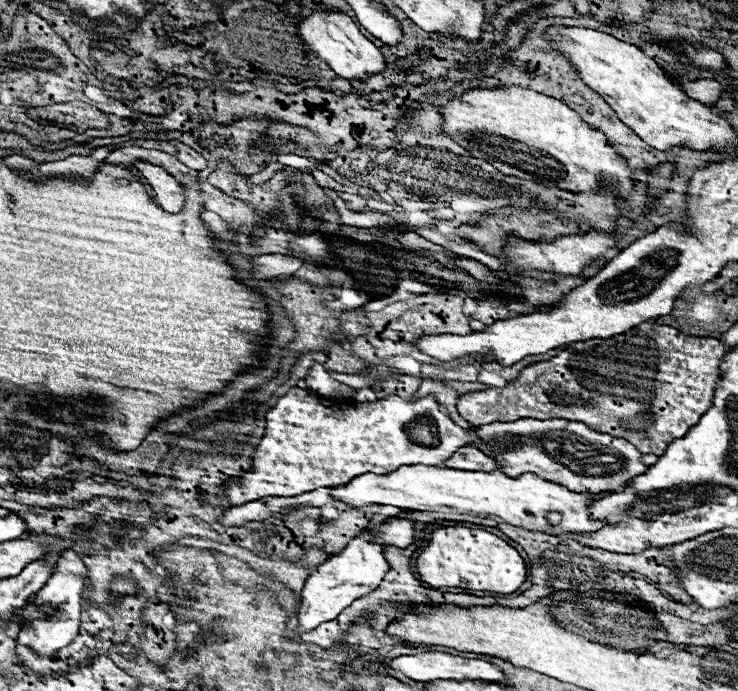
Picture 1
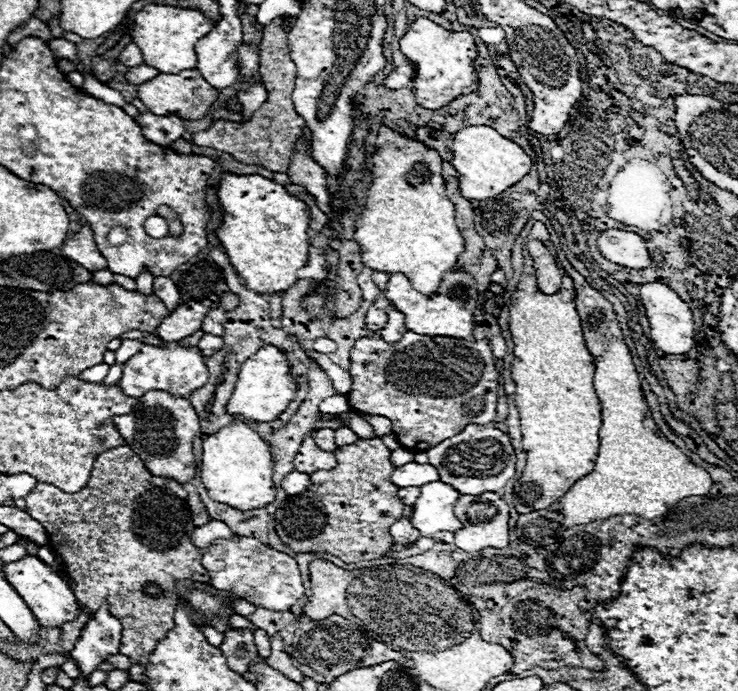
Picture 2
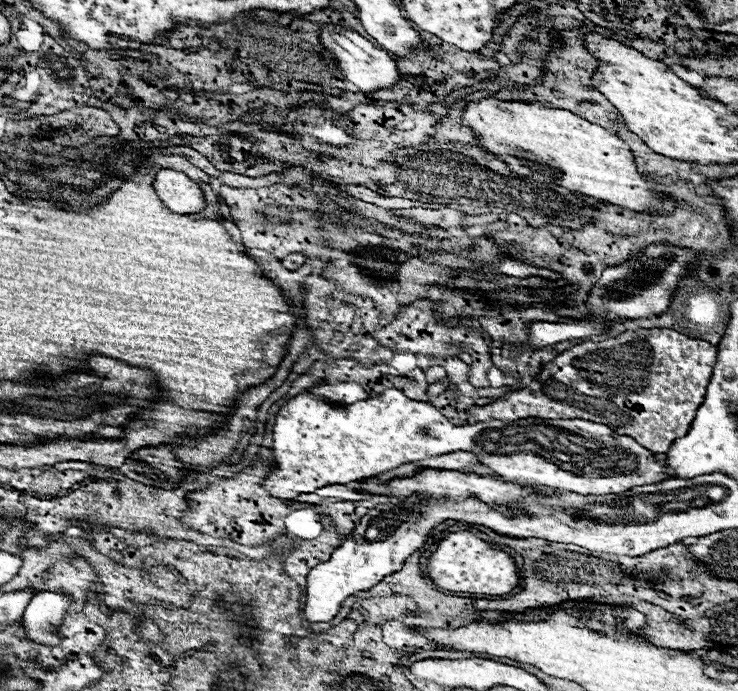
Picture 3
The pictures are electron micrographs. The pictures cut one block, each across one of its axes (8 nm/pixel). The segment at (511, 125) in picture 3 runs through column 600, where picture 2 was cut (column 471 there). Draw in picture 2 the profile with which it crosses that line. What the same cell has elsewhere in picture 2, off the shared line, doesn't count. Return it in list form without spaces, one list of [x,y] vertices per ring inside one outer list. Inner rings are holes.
[[[470,126],[456,134],[452,148],[452,166],[458,172],[460,192],[468,200],[494,198],[506,188],[520,182],[532,168],[532,158],[512,140],[500,136],[488,126]]]

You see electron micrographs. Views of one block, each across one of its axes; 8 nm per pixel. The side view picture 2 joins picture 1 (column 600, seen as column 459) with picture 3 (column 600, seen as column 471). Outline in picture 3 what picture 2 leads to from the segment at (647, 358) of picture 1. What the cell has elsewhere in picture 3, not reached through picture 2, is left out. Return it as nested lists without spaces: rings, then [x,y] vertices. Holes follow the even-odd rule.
[[[638,328],[626,330],[614,338],[592,342],[586,340],[582,344],[572,346],[562,352],[548,364],[544,364],[542,372],[538,372],[532,382],[522,390],[512,390],[502,398],[494,398],[484,406],[470,406],[466,416],[476,422],[502,420],[512,422],[520,418],[548,418],[548,420],[574,420],[584,418],[592,422],[604,422],[616,434],[624,434],[634,438],[652,454],[664,454],[676,438],[682,438],[692,420],[696,418],[696,410],[704,402],[706,386],[712,378],[712,368],[718,358],[718,348],[704,340],[694,340],[684,334],[678,334],[670,328]]]

